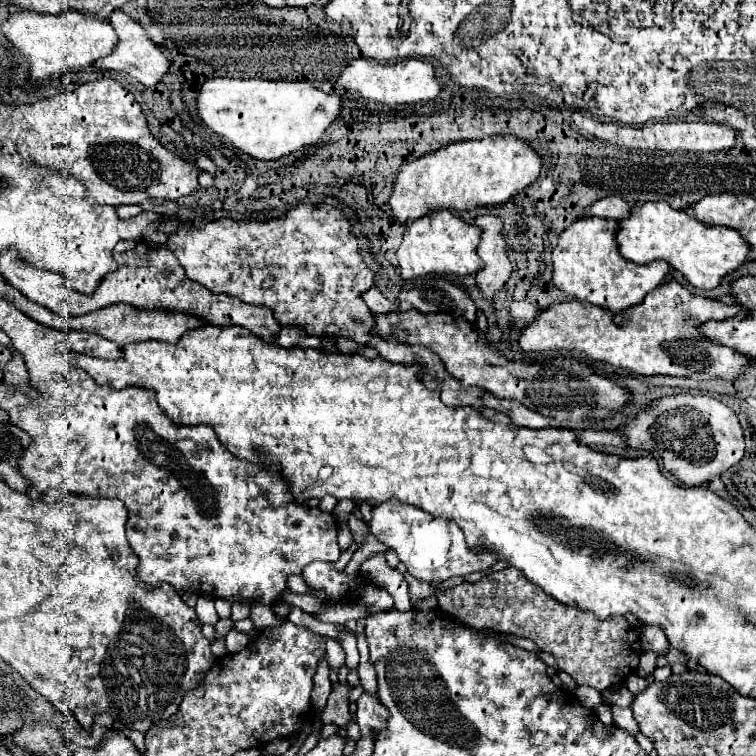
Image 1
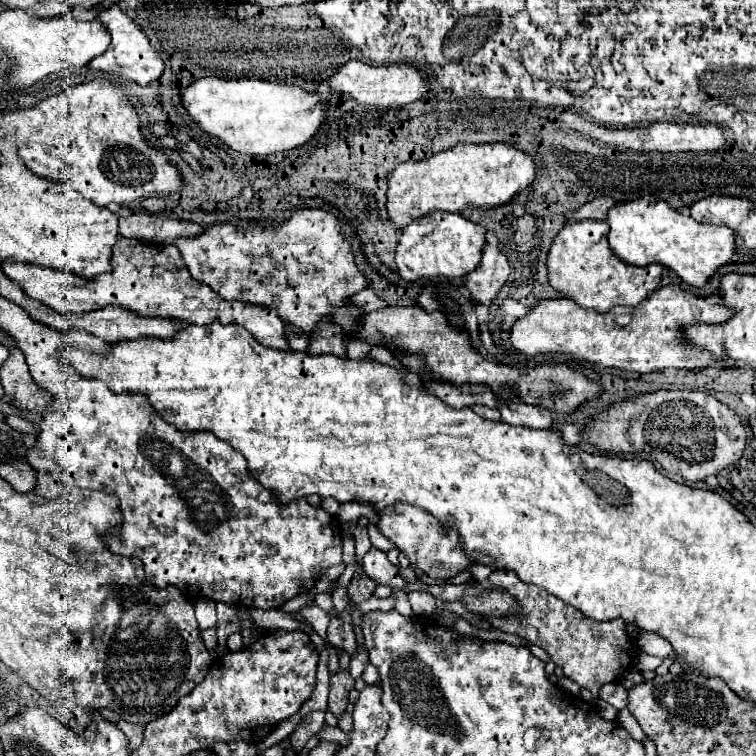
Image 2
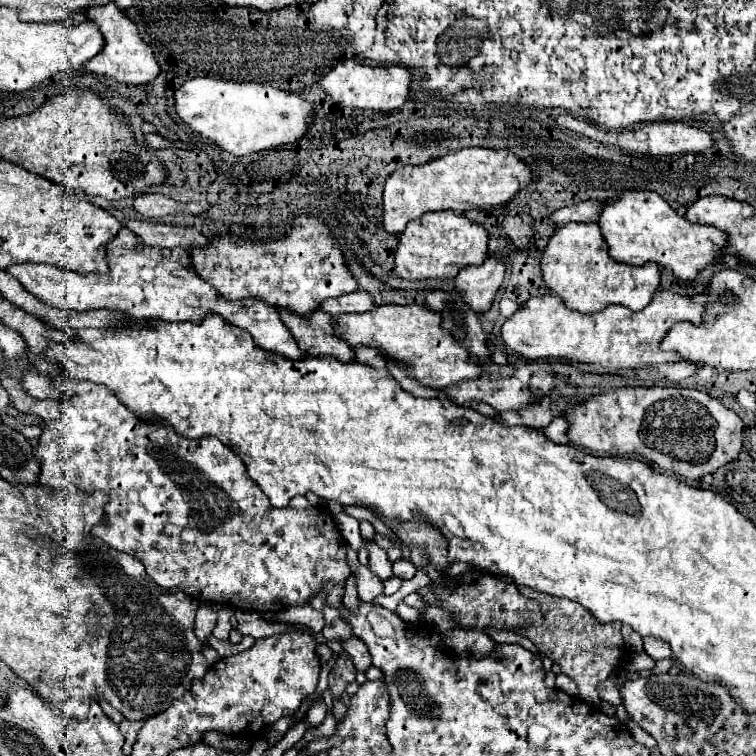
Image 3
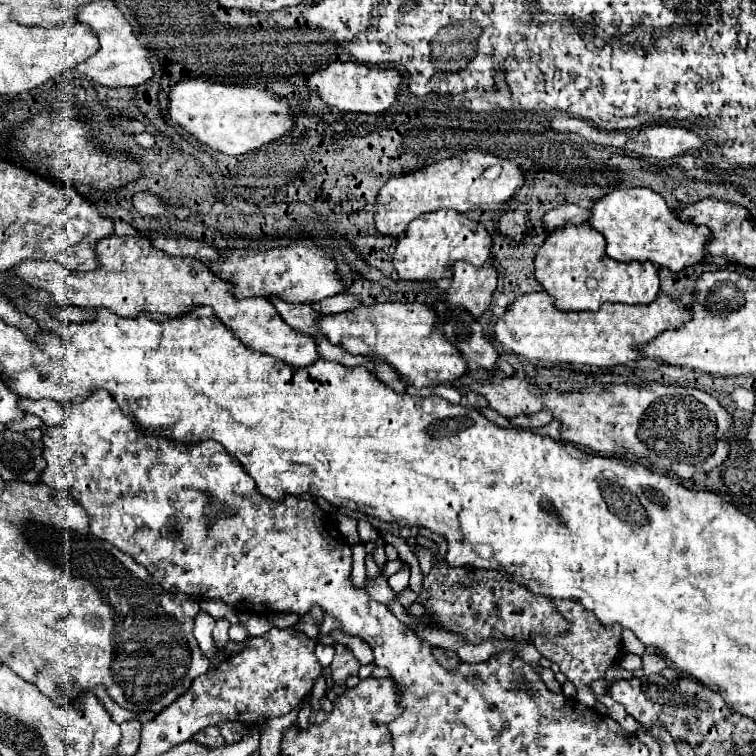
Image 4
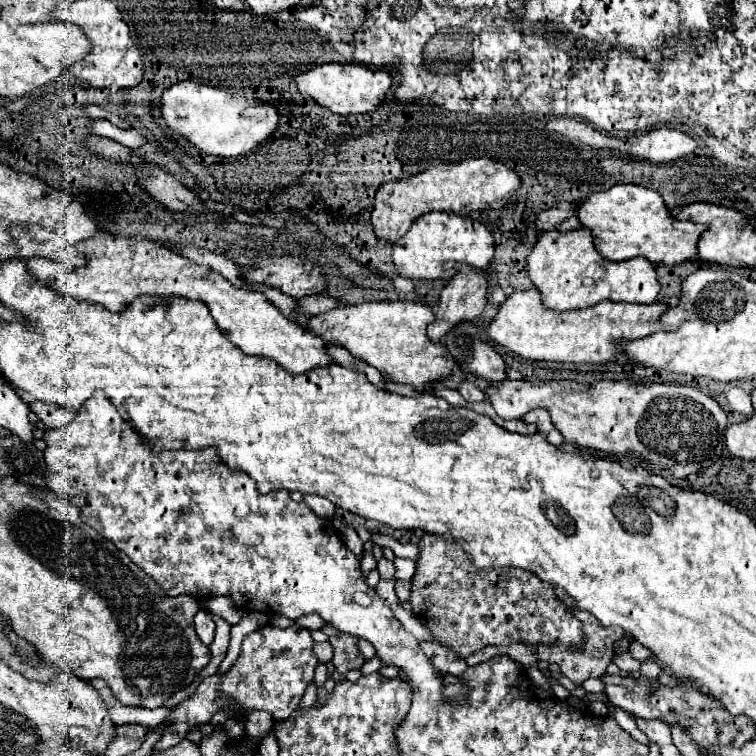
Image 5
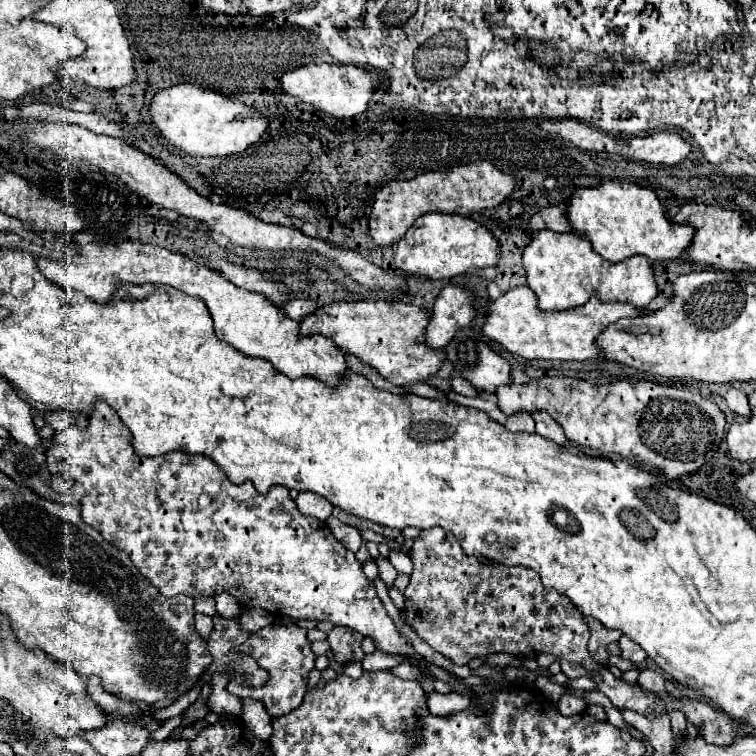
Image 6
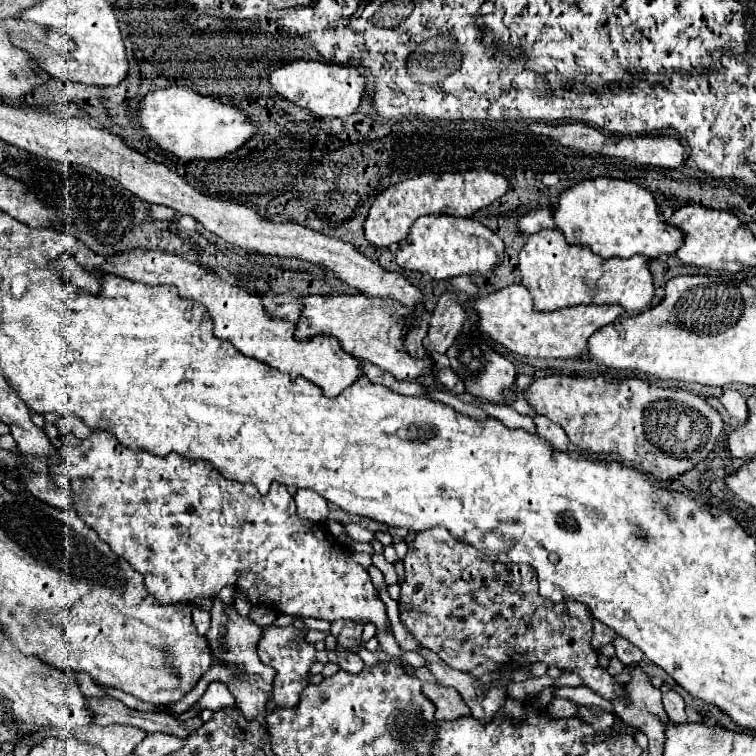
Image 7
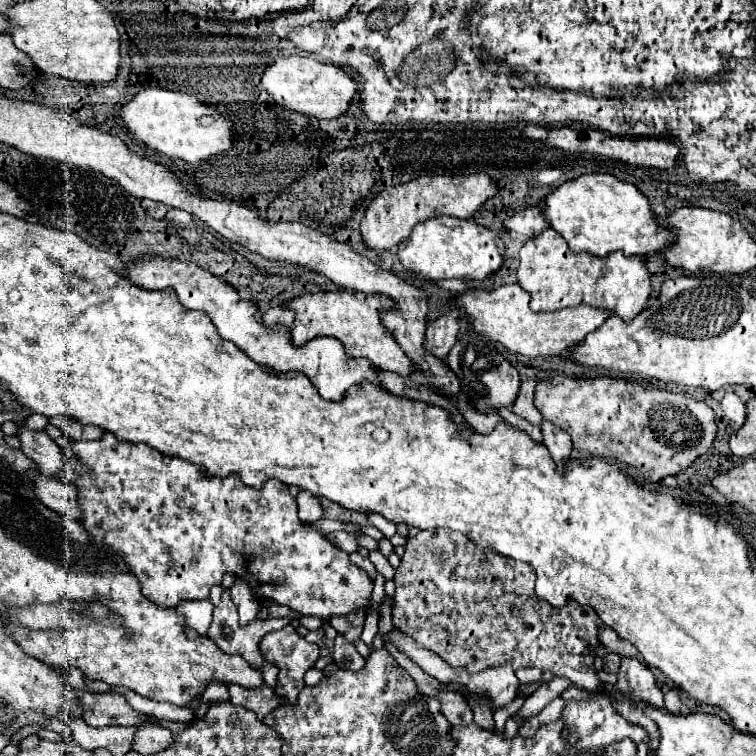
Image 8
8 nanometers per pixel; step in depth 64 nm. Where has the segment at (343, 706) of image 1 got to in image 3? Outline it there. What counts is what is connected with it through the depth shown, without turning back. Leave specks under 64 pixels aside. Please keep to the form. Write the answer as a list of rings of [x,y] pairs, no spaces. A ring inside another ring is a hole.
[[[340,654],[334,668],[330,670],[330,690],[334,696],[340,696],[346,690],[348,682],[354,682],[356,668],[348,654]]]

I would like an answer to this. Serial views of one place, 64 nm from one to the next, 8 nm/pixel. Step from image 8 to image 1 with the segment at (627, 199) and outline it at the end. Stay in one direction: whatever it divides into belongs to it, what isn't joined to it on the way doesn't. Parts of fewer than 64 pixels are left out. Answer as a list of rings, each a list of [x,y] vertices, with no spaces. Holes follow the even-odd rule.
[[[644,202],[630,210],[628,218],[618,220],[616,242],[620,254],[636,264],[666,260],[694,288],[712,290],[722,276],[748,262],[748,244],[728,226],[706,226],[686,212],[670,208],[666,202]]]

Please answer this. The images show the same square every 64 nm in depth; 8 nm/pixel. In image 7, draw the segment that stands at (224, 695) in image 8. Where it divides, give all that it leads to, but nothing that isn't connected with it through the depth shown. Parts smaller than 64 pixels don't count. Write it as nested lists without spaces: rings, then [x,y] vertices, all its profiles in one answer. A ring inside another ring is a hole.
[[[210,682],[208,690],[204,692],[204,696],[196,702],[196,704],[188,711],[180,714],[177,720],[180,722],[194,718],[199,715],[201,710],[218,710],[218,708],[228,708],[228,706],[236,706],[232,694],[228,692],[228,688],[224,686],[224,682]]]

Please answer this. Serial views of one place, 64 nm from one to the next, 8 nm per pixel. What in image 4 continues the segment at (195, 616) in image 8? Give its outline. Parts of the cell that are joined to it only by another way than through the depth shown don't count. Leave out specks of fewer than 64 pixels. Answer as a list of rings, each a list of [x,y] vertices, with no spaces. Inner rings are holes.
[[[198,612],[196,620],[194,620],[194,636],[196,636],[200,648],[204,650],[204,654],[208,654],[208,658],[214,656],[214,640],[212,640],[214,624],[216,624],[216,620],[206,612]]]

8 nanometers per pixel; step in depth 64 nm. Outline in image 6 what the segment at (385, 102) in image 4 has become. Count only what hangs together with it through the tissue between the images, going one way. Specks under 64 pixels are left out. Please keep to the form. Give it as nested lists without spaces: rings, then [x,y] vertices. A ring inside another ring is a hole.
[[[310,62],[292,70],[286,70],[280,78],[280,88],[284,94],[312,104],[318,112],[330,114],[334,118],[354,118],[368,108],[372,92],[380,86],[382,78],[370,74],[352,64],[324,64]]]

